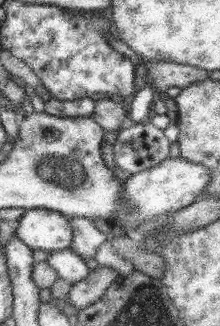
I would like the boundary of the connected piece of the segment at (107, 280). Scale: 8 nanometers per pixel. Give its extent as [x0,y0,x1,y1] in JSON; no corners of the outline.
[67,266,118,310]

